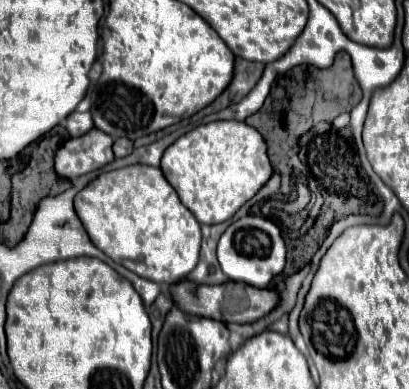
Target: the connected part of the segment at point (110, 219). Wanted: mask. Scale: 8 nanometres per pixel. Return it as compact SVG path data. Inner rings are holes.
M129 166L113 172L105 172L95 178L89 186L85 186L75 196L75 210L91 238L91 242L105 252L113 262L125 266L141 278L147 278L157 284L177 284L183 280L199 262L199 246L201 246L201 228L197 218L183 206L173 186L165 180L161 168L153 166Z

